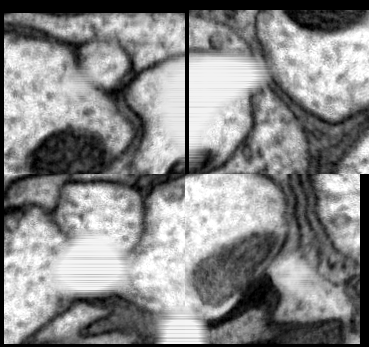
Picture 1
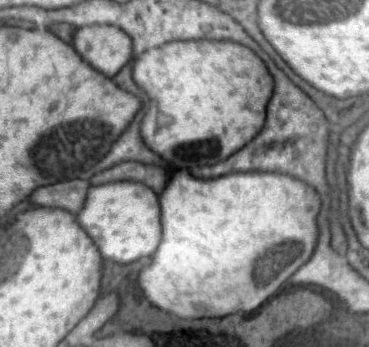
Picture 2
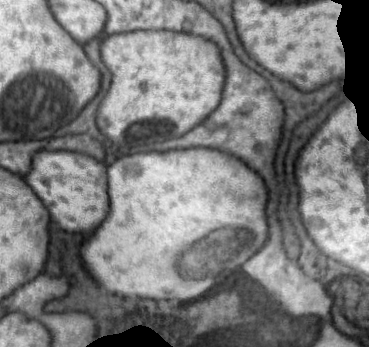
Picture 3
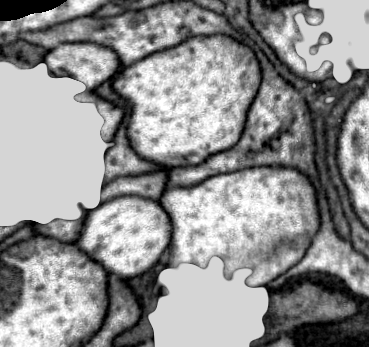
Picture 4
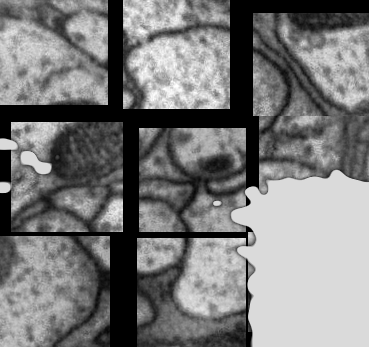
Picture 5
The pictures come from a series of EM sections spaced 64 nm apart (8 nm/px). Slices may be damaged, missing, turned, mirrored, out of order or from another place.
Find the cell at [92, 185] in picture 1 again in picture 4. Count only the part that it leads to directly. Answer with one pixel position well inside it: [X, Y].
[131, 235]

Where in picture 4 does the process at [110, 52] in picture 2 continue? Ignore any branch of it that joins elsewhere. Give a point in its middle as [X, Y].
[90, 68]

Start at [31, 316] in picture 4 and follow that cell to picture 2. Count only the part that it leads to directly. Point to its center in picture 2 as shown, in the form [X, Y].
[58, 284]

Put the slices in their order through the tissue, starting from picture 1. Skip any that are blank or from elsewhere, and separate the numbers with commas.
1, 3, 2, 5, 4

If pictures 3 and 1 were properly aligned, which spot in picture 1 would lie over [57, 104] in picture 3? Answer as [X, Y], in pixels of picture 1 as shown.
[94, 153]

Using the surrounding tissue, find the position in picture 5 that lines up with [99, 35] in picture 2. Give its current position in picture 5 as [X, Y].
[85, 26]

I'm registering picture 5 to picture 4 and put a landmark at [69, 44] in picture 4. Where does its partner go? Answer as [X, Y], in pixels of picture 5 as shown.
[89, 9]

